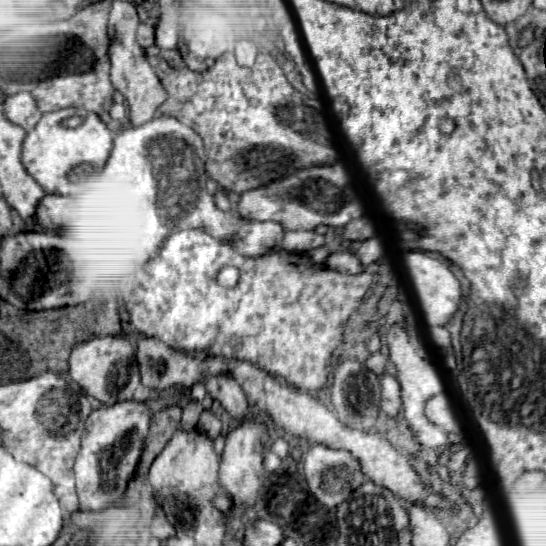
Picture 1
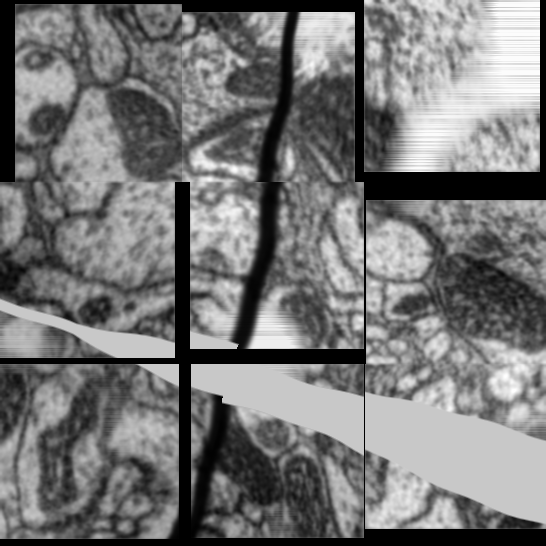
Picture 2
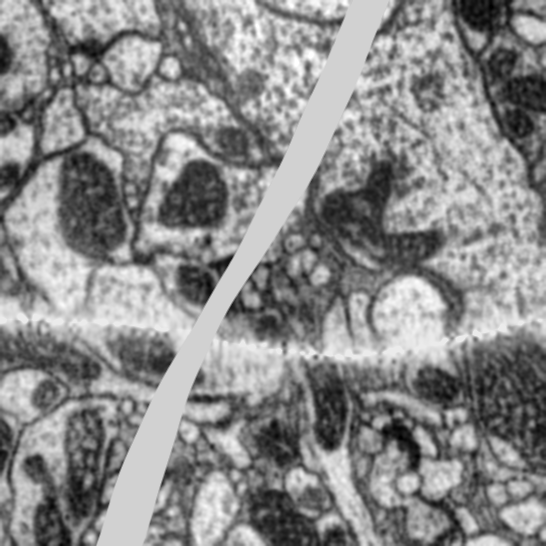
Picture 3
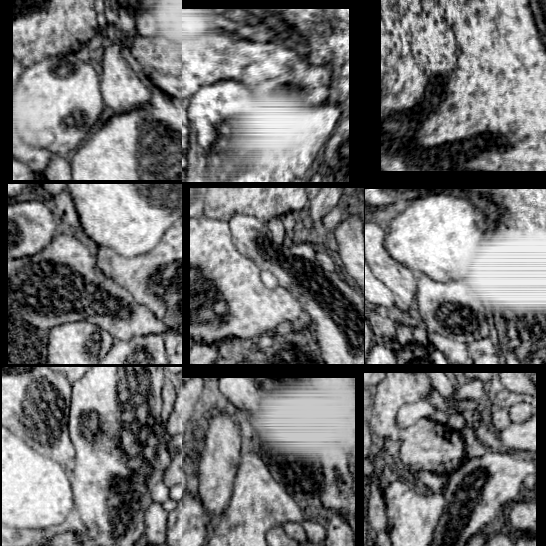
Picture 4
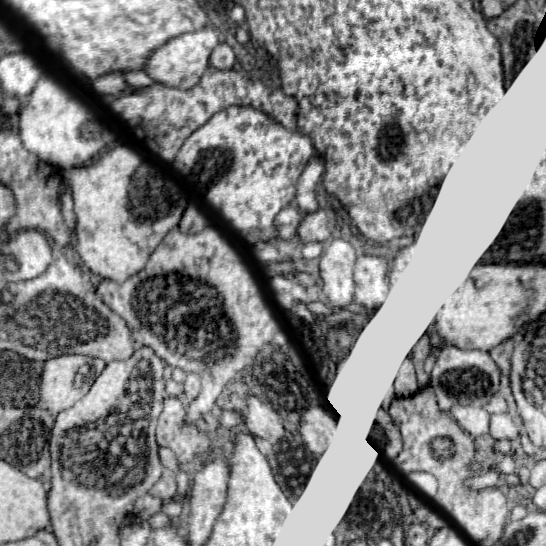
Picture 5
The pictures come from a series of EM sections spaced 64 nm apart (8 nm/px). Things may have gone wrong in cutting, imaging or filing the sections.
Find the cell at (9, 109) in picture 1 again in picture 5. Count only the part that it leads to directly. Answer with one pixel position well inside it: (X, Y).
(19, 74)

